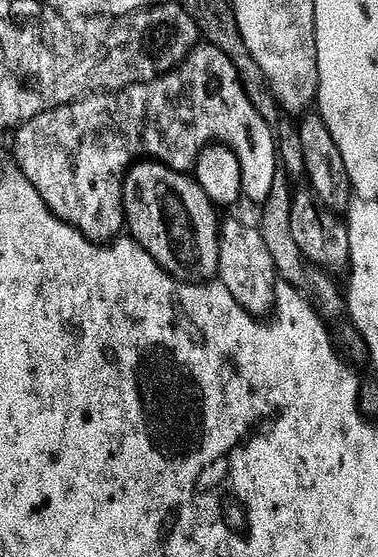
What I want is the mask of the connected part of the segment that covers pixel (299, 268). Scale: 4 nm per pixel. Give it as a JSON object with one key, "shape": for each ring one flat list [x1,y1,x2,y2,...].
{"shape":[[282,166,277,169,277,175,274,176,273,190,270,191,269,199,264,202,261,212,261,223,259,230,262,238,265,239,265,245,269,248,269,255,274,261,275,272,278,278,287,284,306,302,319,313,324,319,331,319,331,316,337,315,346,308,346,296,341,292,341,287,330,278,332,277,326,270,312,264,305,257,297,242,294,240,292,229,292,203,294,201,293,185,287,178,287,173]]}

